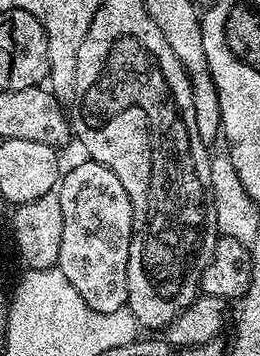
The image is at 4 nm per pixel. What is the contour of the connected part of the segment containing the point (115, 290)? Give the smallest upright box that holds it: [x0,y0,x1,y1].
[56,158,132,314]

